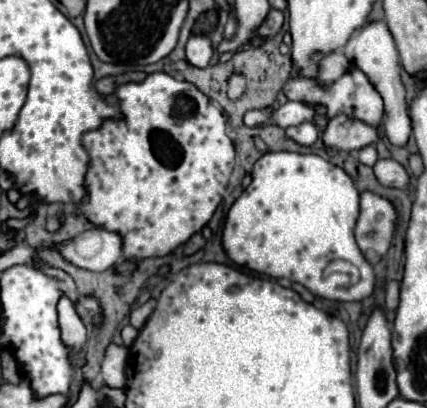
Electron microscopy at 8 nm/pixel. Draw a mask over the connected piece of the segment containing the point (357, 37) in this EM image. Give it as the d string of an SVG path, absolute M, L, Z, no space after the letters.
M377 20L377 22L369 22L367 26L363 26L359 32L355 32L349 38L347 46L343 48L343 54L355 68L359 68L371 80L371 84L383 98L383 104L385 104L383 126L385 126L385 134L387 134L389 142L397 144L397 146L405 146L409 140L409 134L411 134L411 120L409 120L407 102L405 102L405 86L401 82L399 52L395 48L395 40L393 40L387 24L383 20Z

